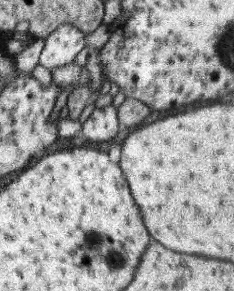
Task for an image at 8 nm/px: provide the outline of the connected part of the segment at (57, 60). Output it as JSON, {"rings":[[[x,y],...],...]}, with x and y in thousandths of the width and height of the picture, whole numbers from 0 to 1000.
{"rings":[[[274,79],[192,131],[167,216],[239,258],[274,223],[316,213],[329,186],[372,155],[368,120],[308,79]]]}

